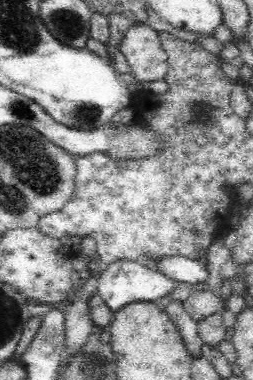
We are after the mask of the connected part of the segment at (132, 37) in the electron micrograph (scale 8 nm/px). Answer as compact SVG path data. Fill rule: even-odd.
M150 26L131 27L117 48L126 58L134 80L138 80L138 90L143 84L166 80L166 55L159 44L158 32Z

